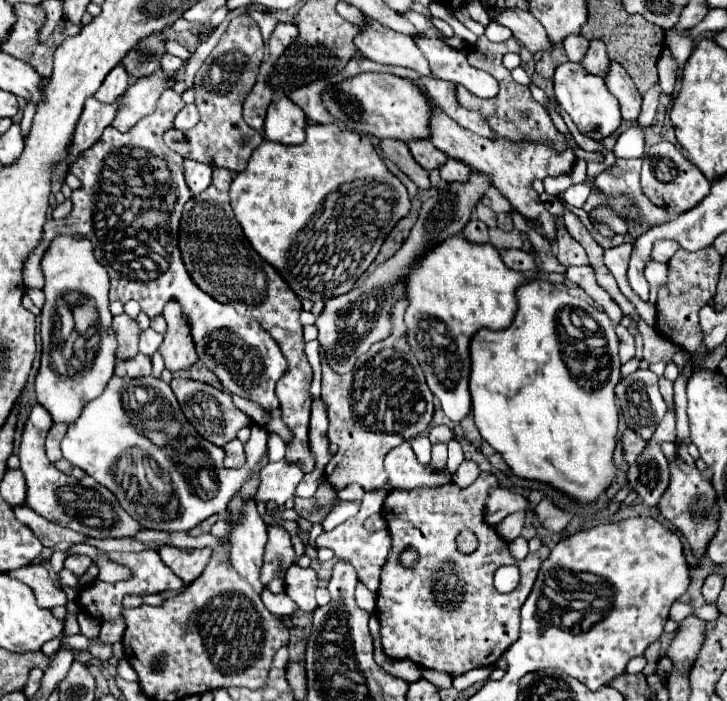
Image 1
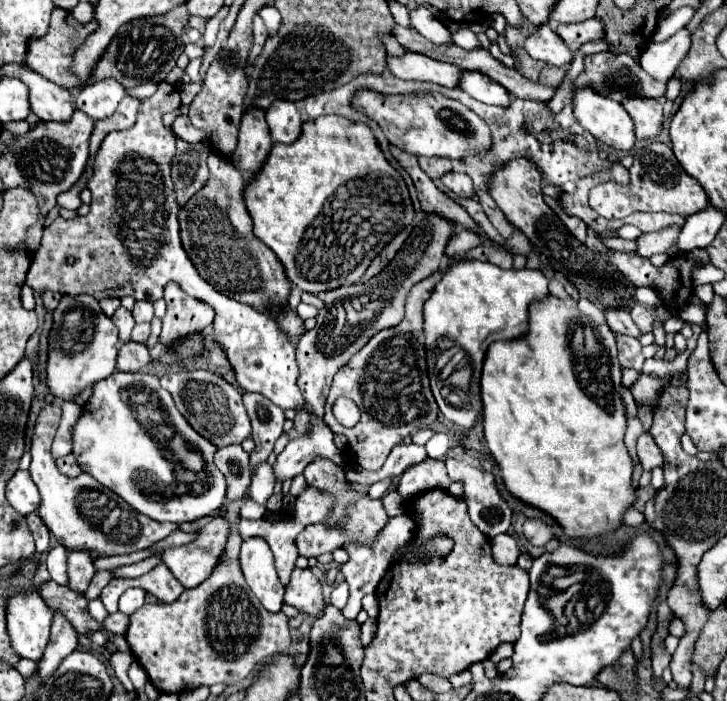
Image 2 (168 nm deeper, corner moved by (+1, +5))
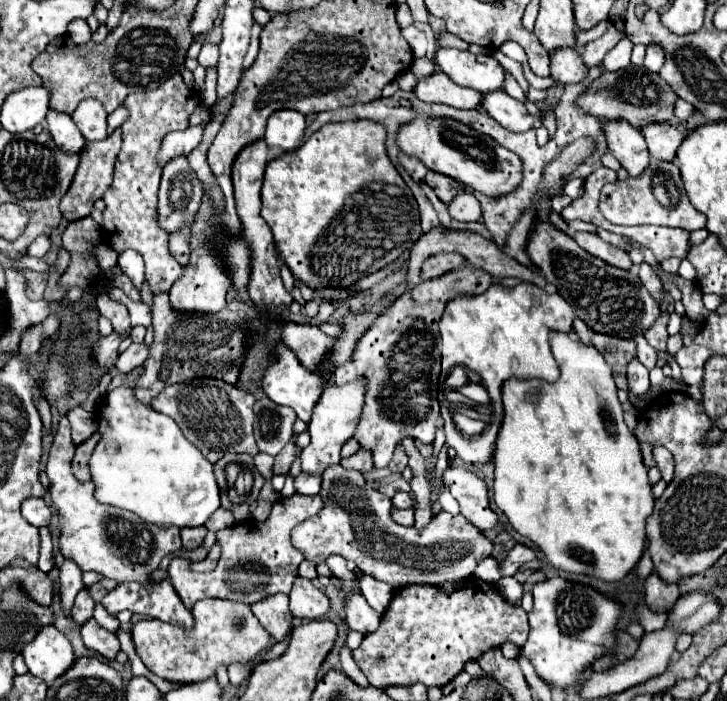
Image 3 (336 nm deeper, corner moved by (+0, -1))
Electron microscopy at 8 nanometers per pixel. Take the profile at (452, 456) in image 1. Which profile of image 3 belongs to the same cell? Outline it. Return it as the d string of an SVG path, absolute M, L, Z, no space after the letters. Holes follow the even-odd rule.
M447 466L443 470L443 484L459 502L461 514L481 532L497 526L497 514L489 508L485 482L461 466Z

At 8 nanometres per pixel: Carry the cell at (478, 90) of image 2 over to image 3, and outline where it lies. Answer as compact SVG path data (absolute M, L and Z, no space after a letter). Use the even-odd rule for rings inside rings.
M485 94L483 110L509 132L527 132L537 126L537 120L527 112L525 104L503 94Z

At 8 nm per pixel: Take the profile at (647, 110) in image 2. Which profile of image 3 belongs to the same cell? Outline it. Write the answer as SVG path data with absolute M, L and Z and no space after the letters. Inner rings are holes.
M645 126L643 136L649 146L649 154L659 162L673 162L677 148L685 140L685 134L675 126Z

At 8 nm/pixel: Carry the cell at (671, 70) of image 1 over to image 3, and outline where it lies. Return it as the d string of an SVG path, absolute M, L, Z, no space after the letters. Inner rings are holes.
M677 100L677 106L675 106L675 116L677 116L677 120L685 122L689 116L693 116L693 112L695 112L695 108L693 108L691 104L687 104L687 102L683 102L683 100Z

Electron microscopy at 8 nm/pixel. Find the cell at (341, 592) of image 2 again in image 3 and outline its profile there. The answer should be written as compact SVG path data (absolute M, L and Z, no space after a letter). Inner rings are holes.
M349 594L345 598L345 610L347 610L347 624L351 630L357 630L365 636L379 628L381 614L375 612L361 594Z

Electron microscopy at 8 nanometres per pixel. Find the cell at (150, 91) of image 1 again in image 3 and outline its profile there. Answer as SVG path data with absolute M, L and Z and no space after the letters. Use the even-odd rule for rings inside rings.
M115 130L115 134L109 136L107 140L87 144L87 154L83 154L79 168L75 172L75 178L73 178L67 194L61 198L61 214L67 222L75 222L75 220L89 216L95 200L99 200L105 194L107 186L111 184L111 170L113 170L113 162L115 162L115 154L119 152L119 146L121 146L119 130Z

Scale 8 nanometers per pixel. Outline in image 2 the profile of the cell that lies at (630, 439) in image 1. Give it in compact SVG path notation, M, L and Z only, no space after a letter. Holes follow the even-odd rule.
M644 432L638 438L636 450L638 450L638 458L640 458L640 464L642 464L644 470L652 470L654 466L662 466L664 456L662 456L660 448L654 444L654 438L648 432Z

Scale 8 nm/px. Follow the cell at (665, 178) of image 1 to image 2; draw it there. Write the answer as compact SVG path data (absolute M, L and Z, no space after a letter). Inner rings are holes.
M656 140L636 150L634 164L630 168L630 186L616 186L610 182L600 184L590 192L590 206L606 220L620 220L630 212L638 212L638 210L690 216L694 212L700 212L704 206L708 206L708 196L704 188L698 184L698 180L694 180L684 172L672 148Z

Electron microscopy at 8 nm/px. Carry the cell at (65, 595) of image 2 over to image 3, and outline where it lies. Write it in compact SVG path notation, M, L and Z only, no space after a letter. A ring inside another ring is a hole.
M95 620L87 622L87 626L81 626L81 636L83 636L83 642L89 650L99 652L107 660L115 660L115 656L121 650L117 636L109 630L103 630Z

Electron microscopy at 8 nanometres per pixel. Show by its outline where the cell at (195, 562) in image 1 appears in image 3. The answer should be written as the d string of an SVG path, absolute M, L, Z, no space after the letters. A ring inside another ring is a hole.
M295 492L291 498L277 500L265 522L245 522L219 530L217 542L221 544L223 552L217 568L209 574L191 572L189 560L175 558L169 566L169 580L177 590L181 602L187 606L187 610L191 610L193 604L201 598L221 598L253 606L255 602L265 600L271 594L289 594L297 578L299 564L305 560L303 552L291 546L291 530L305 518L317 514L321 508L321 496L305 496Z

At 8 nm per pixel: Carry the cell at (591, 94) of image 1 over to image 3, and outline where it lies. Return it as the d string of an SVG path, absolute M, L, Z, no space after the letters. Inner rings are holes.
M611 120L605 122L605 136L609 152L629 172L629 178L639 178L651 164L651 156L641 130L635 130L629 122Z

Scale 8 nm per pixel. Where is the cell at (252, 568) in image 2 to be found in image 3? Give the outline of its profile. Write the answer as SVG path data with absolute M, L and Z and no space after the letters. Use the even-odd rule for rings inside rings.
M277 594L271 598L265 598L263 602L257 602L253 608L253 614L259 618L263 628L277 640L285 640L293 630L293 616L289 612L289 596Z

